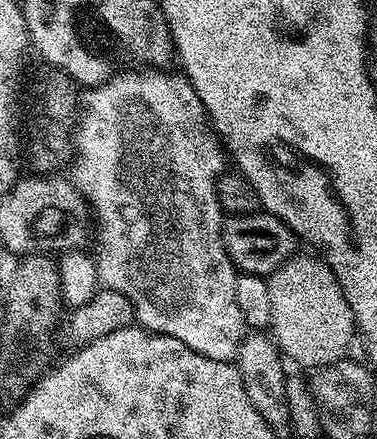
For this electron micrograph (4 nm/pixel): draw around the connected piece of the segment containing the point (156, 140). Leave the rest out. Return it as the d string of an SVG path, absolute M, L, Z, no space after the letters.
M136 70L121 71L112 79L89 87L85 91L88 93L82 96L82 111L74 124L77 156L76 161L72 164L70 183L86 201L91 215L92 212L96 215L96 254L94 253L96 279L107 291L122 294L132 303L135 323L145 332L176 338L190 350L211 360L235 361L240 344L246 335L246 325L242 318L242 310L238 310L238 302L234 302L234 282L238 275L238 269L224 249L222 239L222 209L218 181L226 172L226 168L224 168L225 149L222 147L222 141L217 136L198 94L192 89L192 83L188 80L187 75L175 76L172 70L132 71Z

